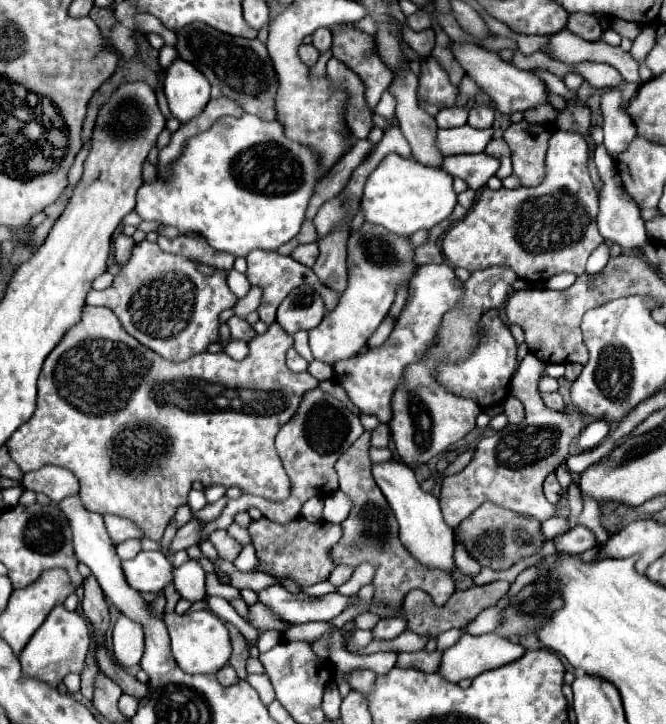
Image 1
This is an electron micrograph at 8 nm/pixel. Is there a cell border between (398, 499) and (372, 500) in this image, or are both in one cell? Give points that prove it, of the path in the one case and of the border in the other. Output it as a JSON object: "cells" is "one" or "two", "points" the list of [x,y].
{"cells":"two","points":[[373,463],[371,471],[375,483],[378,484],[382,494],[386,497],[387,503],[394,511],[399,524],[400,540],[411,553]]}

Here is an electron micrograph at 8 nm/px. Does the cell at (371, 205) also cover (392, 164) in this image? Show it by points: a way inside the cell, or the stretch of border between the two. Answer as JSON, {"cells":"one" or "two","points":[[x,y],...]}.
{"cells":"one","points":[[382,203],[393,188]]}

